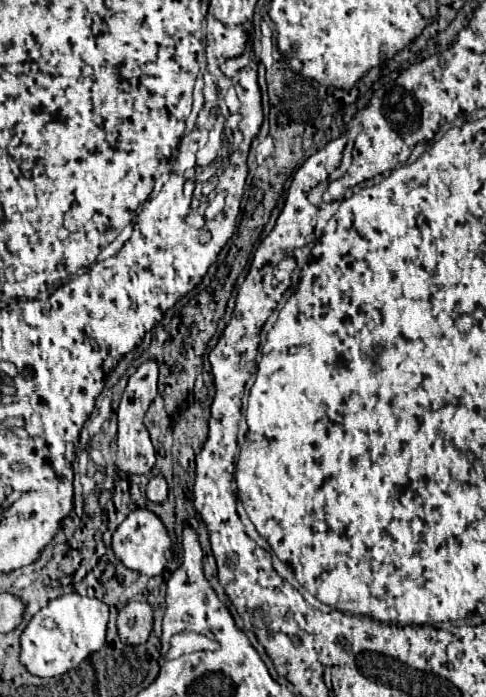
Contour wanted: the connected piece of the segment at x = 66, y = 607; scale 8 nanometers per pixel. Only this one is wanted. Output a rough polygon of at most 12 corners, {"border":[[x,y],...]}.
{"border":[[69,593],[21,633],[37,677],[71,671],[105,645],[109,607]]}

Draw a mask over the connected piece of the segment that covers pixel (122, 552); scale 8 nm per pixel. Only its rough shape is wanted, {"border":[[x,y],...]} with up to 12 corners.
{"border":[[137,509],[113,533],[125,567],[147,577],[173,559],[163,521]]}

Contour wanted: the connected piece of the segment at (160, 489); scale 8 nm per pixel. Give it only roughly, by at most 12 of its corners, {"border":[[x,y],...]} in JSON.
{"border":[[153,477],[147,485],[147,499],[161,501],[169,495],[167,479]]}

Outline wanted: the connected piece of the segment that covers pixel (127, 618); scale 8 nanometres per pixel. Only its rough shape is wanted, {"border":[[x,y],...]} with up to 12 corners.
{"border":[[129,601],[117,615],[119,637],[141,645],[153,629],[147,601]]}

